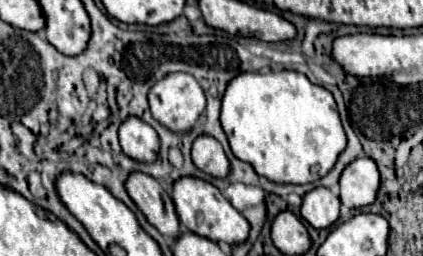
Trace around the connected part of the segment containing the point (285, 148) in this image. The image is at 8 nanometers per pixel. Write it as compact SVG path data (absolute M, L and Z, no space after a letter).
M269 71L269 73L241 73L229 81L221 103L221 127L229 139L231 151L237 159L249 163L257 175L273 183L313 183L319 181L335 165L339 153L347 145L347 137L337 113L333 95L311 83L297 71Z

